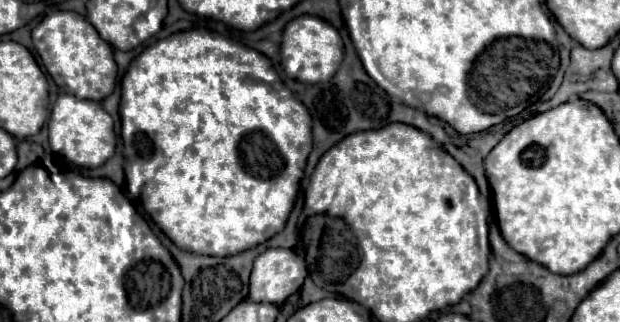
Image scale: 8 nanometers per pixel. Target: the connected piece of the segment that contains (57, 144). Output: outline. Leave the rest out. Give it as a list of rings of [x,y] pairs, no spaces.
[[[61,94],[51,110],[49,118],[49,144],[51,150],[65,156],[79,168],[99,168],[115,152],[113,118],[103,110],[99,102],[79,100],[71,94]]]

